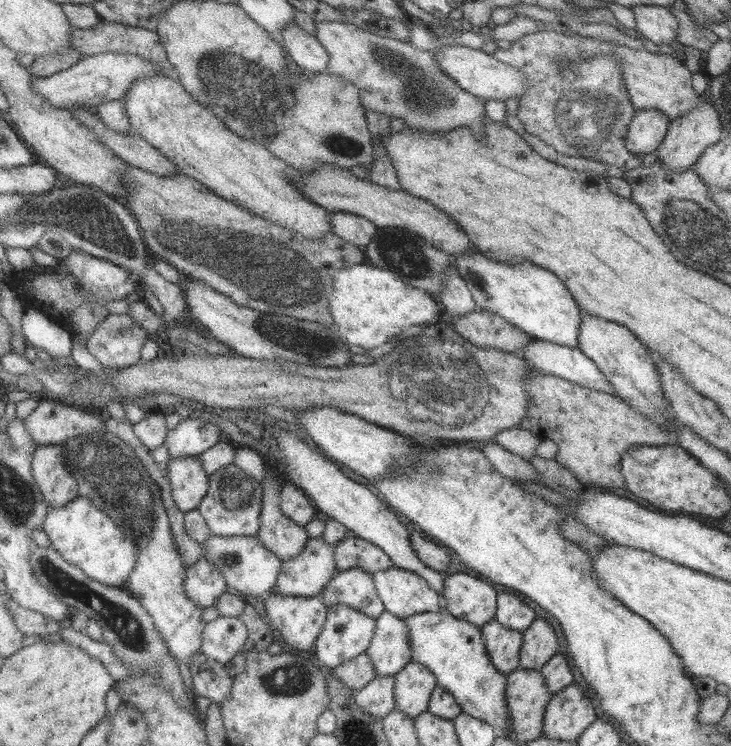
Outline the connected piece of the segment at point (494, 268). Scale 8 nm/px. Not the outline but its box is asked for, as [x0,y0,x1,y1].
[451,250,582,348]

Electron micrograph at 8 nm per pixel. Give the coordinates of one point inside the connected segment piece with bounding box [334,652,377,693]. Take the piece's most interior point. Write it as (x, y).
(356, 673)

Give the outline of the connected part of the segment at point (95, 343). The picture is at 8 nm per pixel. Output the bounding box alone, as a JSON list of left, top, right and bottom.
[88,314,149,370]

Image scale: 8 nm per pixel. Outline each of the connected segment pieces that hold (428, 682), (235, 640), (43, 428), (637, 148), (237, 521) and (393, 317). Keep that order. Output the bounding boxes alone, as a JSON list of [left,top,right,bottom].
[[394,660,438,719],[202,616,249,665],[23,398,106,445],[626,109,670,155],[198,464,262,537],[329,263,444,350]]

